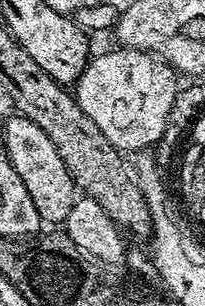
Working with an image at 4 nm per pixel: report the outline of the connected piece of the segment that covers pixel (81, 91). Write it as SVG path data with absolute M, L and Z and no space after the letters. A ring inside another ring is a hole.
M114 47L108 53L99 57L99 65L95 59L88 60L83 74L73 86L75 102L97 123L101 135L109 139L109 143L120 151L126 149L147 149L155 145L163 137L163 132L168 132L169 111L173 107L173 99L177 92L177 74L165 61L159 60L154 53L142 53L139 49L128 49L126 47Z

